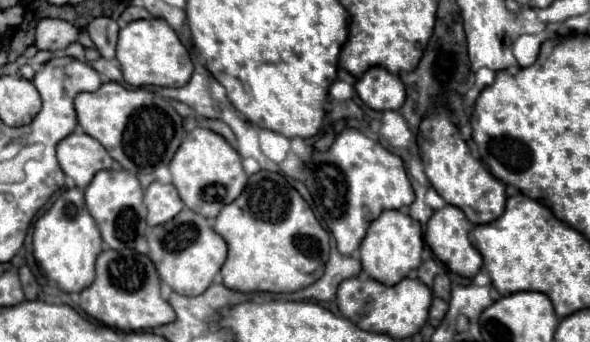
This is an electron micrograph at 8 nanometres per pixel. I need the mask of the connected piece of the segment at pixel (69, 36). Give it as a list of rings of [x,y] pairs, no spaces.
[[[44,18],[36,26],[36,42],[34,42],[34,46],[38,50],[62,52],[76,40],[78,40],[78,28],[74,28],[70,22]]]

